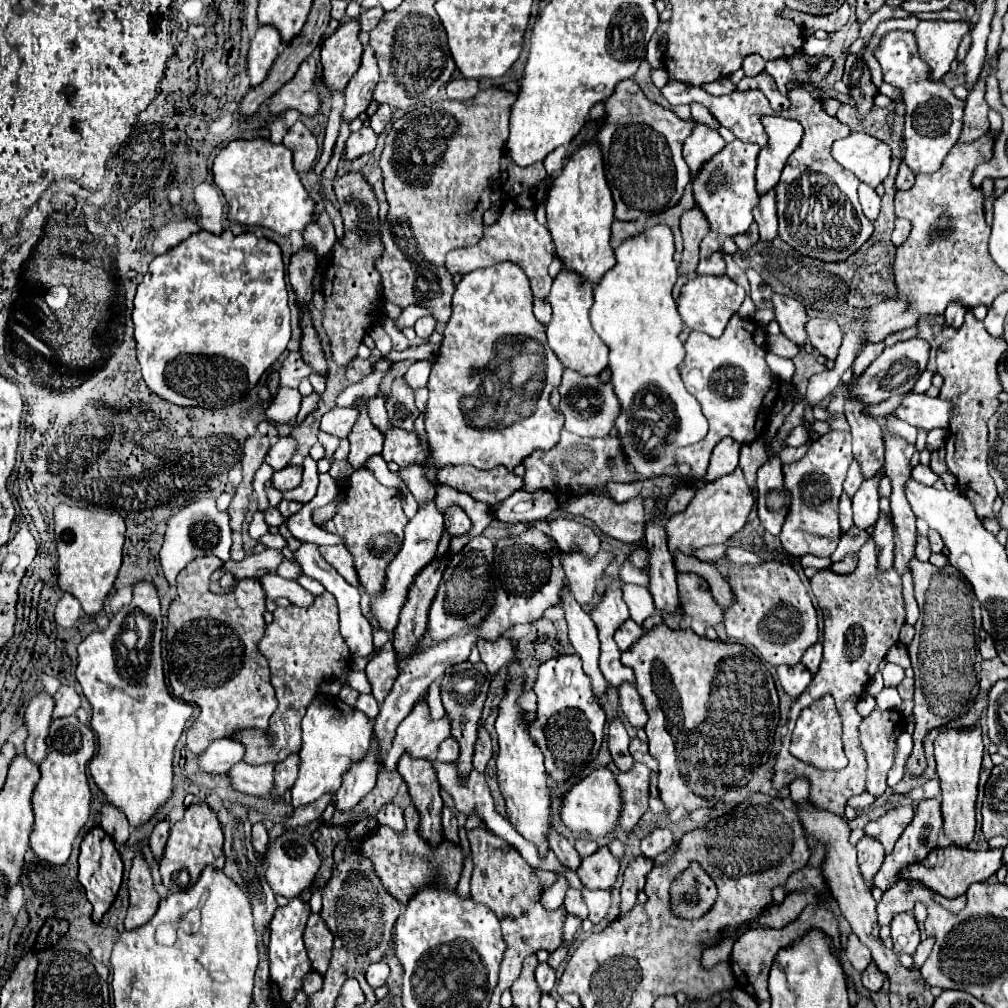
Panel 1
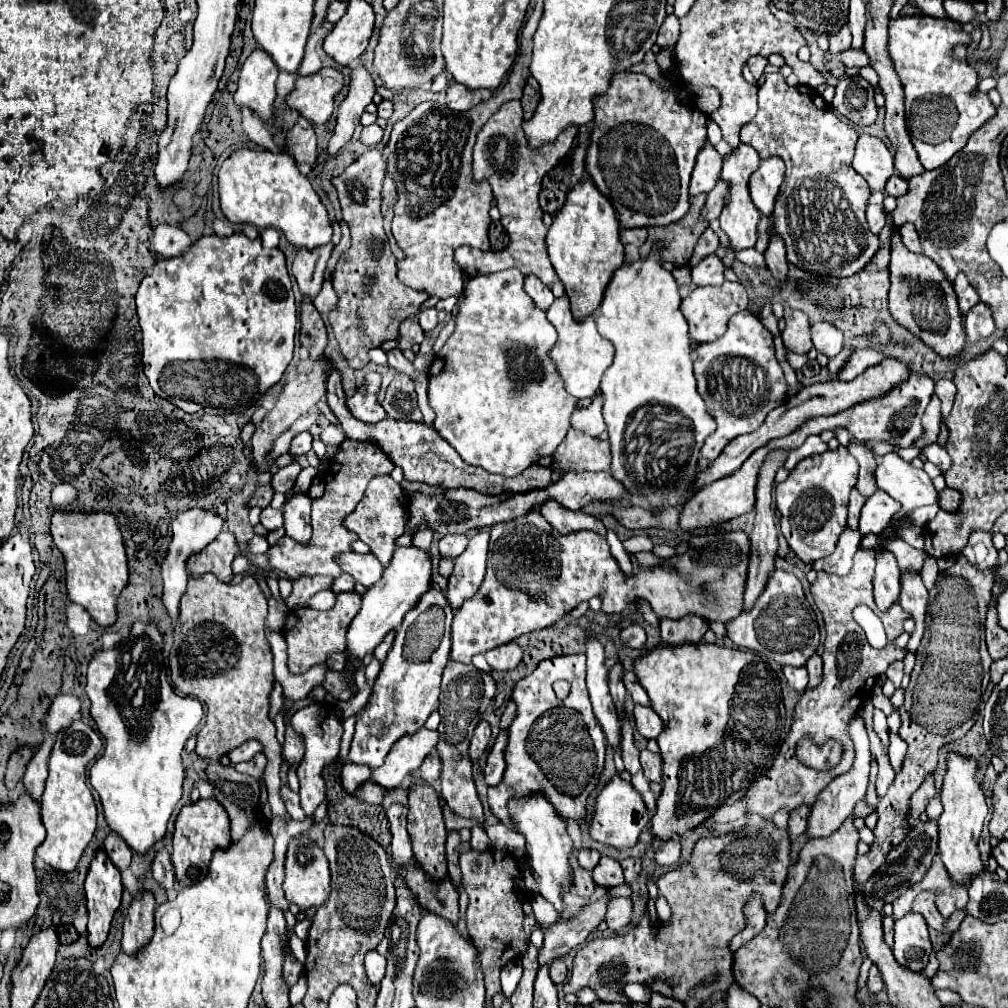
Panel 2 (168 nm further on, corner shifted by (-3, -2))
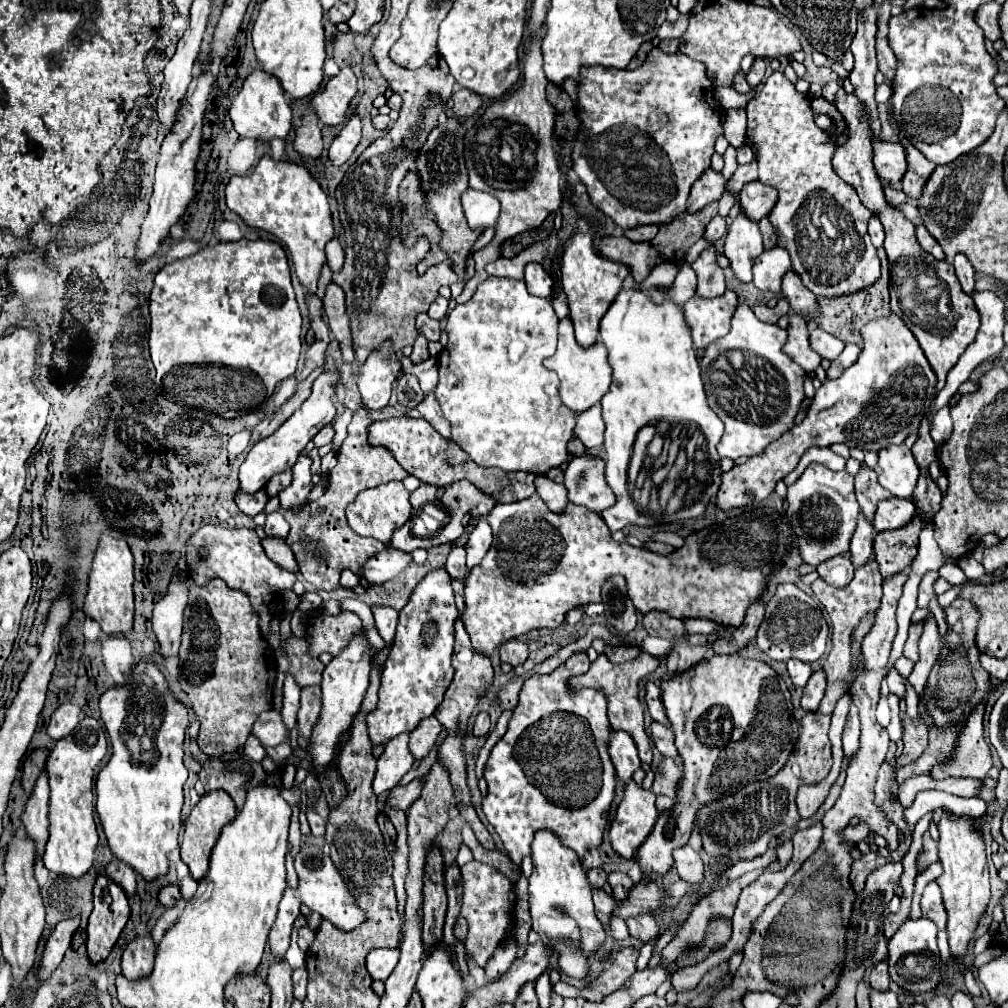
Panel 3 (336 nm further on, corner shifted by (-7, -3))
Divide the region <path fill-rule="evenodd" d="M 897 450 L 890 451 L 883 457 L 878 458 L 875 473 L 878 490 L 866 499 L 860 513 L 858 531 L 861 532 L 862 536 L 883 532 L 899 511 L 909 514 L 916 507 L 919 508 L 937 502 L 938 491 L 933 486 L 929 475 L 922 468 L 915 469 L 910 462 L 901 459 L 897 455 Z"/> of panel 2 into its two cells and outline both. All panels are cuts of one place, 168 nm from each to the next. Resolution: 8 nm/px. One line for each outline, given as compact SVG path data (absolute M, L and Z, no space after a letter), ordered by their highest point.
M897 450L890 451L883 457L878 458L875 473L878 490L888 493L892 499L896 499L896 502L902 506L901 513L909 514L916 507L919 508L920 506L936 503L938 491L933 486L932 479L922 468L915 469L910 462L901 459L897 455Z
M877 490L863 504L858 531L861 532L862 536L880 534L890 525L893 517L901 510L902 506L896 502L896 499L892 499L888 493Z

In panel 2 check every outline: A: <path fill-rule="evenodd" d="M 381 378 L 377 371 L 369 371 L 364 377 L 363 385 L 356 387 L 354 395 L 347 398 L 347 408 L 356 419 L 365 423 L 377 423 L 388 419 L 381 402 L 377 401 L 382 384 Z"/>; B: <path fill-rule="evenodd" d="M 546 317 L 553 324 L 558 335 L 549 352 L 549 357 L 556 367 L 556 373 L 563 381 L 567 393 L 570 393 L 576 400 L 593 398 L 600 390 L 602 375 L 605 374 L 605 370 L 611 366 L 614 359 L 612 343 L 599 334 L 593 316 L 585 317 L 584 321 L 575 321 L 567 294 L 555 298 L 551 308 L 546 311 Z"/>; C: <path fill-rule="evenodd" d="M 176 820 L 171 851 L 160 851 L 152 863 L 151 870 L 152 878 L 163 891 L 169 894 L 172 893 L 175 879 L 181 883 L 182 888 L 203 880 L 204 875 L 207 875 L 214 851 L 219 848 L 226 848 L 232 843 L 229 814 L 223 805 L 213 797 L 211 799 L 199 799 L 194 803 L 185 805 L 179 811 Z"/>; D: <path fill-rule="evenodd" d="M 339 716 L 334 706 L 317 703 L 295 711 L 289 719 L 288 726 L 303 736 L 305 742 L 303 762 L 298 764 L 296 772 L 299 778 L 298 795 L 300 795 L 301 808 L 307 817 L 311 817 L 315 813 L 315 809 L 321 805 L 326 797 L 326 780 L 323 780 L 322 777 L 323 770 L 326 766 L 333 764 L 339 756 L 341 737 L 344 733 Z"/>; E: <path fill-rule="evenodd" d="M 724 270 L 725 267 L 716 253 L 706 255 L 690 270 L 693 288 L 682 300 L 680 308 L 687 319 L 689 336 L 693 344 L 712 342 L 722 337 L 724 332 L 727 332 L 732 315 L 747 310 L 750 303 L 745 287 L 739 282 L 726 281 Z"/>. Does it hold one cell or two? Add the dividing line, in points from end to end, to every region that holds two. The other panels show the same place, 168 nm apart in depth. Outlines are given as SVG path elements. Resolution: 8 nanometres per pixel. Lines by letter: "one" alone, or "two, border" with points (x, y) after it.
A: one
B: one
C: two, border (171, 851), (171, 864), (176, 878)
D: one
E: two, border (725, 281), (717, 285), (693, 286)

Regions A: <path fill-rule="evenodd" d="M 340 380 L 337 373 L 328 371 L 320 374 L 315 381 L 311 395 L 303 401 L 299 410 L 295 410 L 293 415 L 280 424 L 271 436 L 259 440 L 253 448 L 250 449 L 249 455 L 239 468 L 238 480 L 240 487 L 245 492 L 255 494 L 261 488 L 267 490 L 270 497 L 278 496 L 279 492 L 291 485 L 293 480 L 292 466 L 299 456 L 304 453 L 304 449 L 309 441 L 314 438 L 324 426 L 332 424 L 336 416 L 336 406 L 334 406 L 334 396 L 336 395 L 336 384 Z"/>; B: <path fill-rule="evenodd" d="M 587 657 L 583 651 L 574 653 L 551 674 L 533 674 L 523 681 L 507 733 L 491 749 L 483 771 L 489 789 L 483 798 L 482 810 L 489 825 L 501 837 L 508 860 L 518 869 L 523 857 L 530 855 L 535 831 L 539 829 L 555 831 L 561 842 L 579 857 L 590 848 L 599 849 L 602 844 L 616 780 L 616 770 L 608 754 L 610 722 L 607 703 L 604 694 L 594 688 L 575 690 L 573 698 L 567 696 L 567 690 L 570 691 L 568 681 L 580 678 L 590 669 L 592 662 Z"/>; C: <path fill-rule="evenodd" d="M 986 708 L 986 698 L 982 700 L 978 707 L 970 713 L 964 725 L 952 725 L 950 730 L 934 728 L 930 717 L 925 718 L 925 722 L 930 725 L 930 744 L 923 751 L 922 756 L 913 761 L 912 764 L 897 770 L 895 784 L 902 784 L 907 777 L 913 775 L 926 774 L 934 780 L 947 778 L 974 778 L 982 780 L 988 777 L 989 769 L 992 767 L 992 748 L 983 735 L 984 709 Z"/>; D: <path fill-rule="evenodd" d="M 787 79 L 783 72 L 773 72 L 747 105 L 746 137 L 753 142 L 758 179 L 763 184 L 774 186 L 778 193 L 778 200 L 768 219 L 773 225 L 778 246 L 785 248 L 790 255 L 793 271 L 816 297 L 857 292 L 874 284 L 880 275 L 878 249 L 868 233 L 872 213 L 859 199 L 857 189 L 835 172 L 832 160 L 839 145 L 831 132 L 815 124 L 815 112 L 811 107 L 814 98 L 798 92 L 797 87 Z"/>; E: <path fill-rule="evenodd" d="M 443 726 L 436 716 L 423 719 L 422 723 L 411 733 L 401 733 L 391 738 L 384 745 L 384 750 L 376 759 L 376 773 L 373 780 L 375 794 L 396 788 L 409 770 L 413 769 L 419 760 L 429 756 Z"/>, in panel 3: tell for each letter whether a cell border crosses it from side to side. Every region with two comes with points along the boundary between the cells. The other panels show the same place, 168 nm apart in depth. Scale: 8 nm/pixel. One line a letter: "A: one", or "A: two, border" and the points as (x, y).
A: two, border (291, 467), (275, 473), (266, 482), (264, 487)
B: one
C: two, border (962, 725), (950, 753), (941, 762), (937, 762), (928, 774)
D: one
E: two, border (410, 733), (408, 748), (417, 761)

